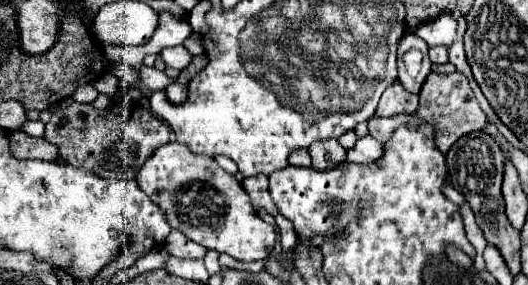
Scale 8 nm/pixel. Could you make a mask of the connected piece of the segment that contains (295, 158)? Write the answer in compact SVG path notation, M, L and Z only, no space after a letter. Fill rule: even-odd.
M294 149L290 153L288 161L290 161L290 165L296 165L296 167L310 167L310 163L312 163L308 149Z

